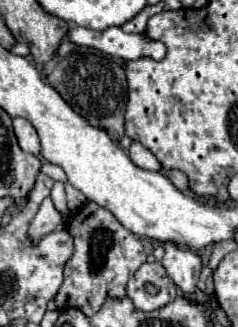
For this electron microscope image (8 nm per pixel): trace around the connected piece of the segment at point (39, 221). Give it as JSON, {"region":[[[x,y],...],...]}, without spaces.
{"region":[[[46,197],[36,213],[36,217],[30,221],[28,227],[28,239],[32,241],[32,245],[38,245],[40,239],[52,231],[62,231],[64,229],[64,219],[62,215],[54,209],[52,199]]]}

